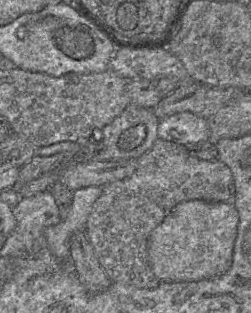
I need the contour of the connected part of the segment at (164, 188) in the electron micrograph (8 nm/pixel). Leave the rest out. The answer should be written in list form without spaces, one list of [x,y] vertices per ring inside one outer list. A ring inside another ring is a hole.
[[[158,138],[155,144],[150,148],[150,150],[137,158],[137,162],[138,168],[130,177],[107,183],[102,186],[102,193],[94,203],[92,210],[88,216],[85,226],[85,232],[94,248],[100,265],[104,269],[107,276],[112,280],[112,282],[123,283],[141,289],[155,289],[158,287],[161,281],[153,273],[148,260],[148,238],[152,230],[154,230],[164,220],[164,218],[177,204],[180,204],[184,201],[204,200],[208,202],[232,202],[235,194],[235,185],[230,168],[219,159],[215,161],[207,161],[197,158],[189,153],[186,146],[164,139]]]

